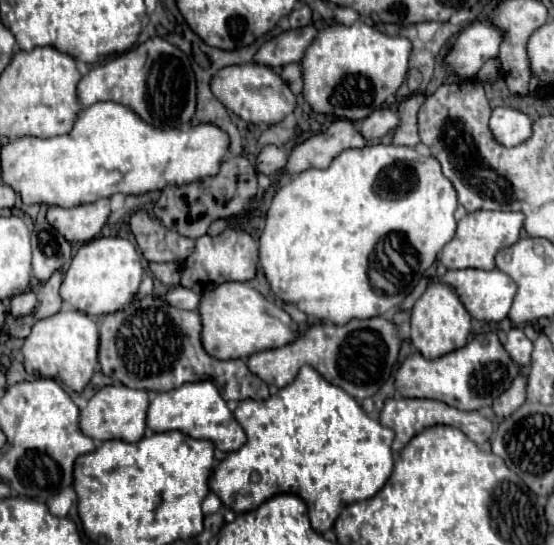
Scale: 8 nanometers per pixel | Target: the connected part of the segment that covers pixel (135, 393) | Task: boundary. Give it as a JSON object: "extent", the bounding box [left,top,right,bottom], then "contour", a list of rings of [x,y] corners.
{"extent":[79,385,149,443],"contour":[[[107,385],[91,397],[91,401],[85,409],[81,409],[79,427],[81,427],[83,435],[91,437],[93,441],[125,439],[129,443],[137,443],[137,439],[143,439],[143,435],[145,435],[147,407],[149,407],[147,391],[127,389],[125,385]]]}

